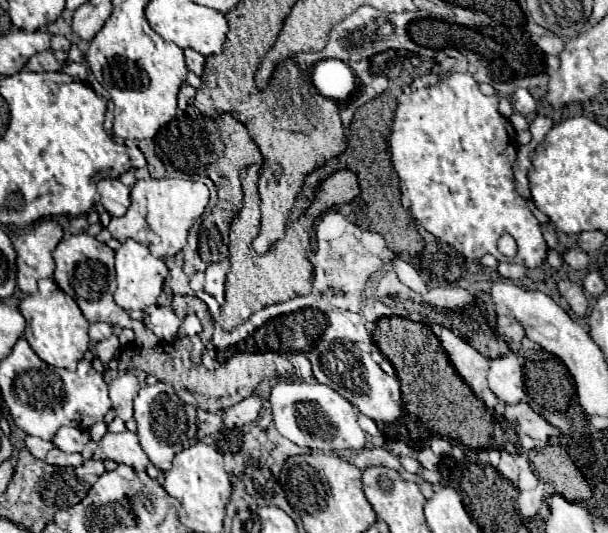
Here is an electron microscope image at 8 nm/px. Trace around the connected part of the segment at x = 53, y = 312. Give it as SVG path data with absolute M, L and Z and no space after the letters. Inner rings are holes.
M41 279L39 291L35 295L27 295L19 303L19 311L27 321L25 327L25 339L31 345L31 349L49 365L63 367L73 371L77 363L83 359L83 353L89 349L89 323L83 317L81 309L73 299L69 299L53 279Z

